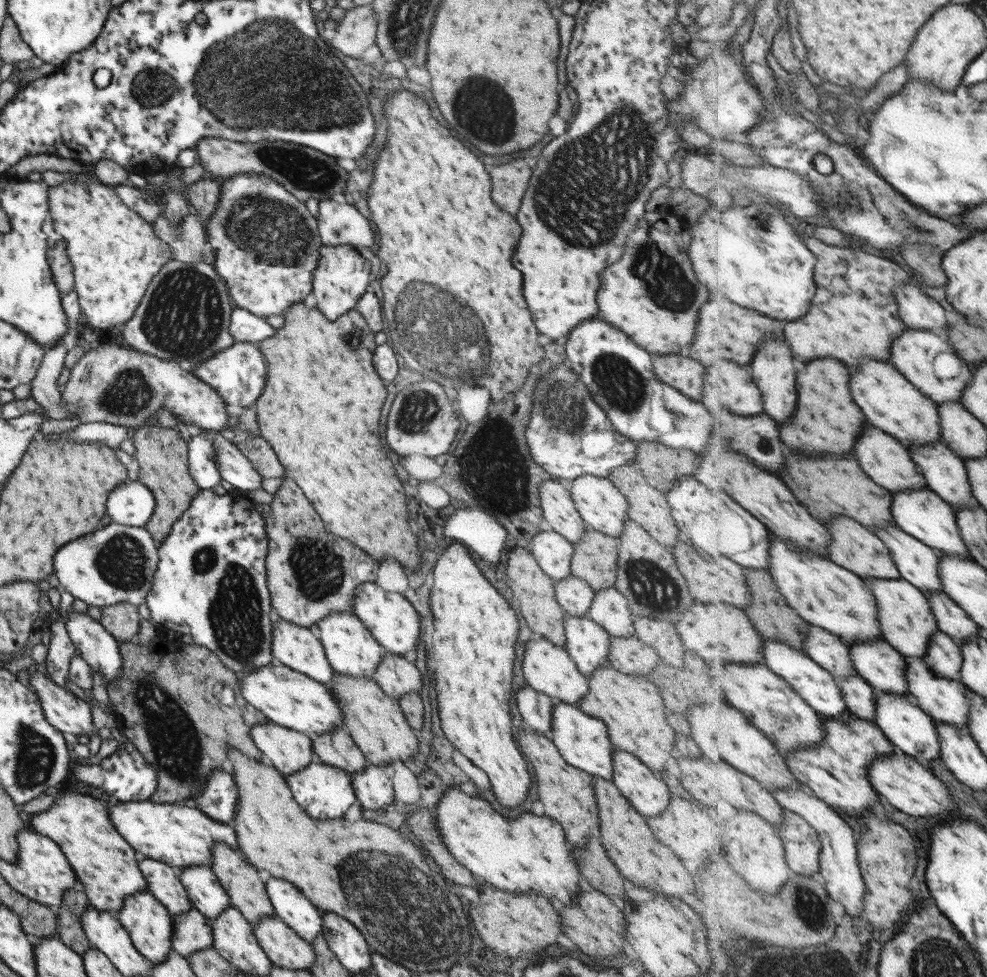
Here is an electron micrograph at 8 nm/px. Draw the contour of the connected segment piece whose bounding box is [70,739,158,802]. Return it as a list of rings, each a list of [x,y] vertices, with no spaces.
[[[129,739],[123,741],[117,750],[106,756],[99,764],[71,765],[75,780],[84,782],[92,788],[101,788],[104,797],[115,798],[119,802],[148,800],[157,789],[157,774],[146,760],[135,750]]]

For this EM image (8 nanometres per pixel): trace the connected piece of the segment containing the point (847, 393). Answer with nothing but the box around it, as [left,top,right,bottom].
[779,358,867,456]

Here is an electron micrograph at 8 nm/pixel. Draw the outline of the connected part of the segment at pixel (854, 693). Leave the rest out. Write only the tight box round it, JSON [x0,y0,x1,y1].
[838,675,877,722]

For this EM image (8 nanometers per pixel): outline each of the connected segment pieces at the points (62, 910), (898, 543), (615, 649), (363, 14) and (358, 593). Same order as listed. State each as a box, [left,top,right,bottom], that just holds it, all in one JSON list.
[[54,888,91,955],[874,526,944,592],[608,636,661,676],[329,3,376,58],[353,582,419,656]]

